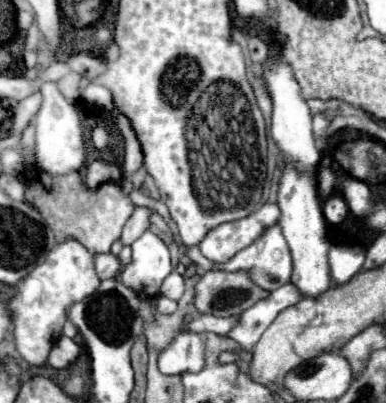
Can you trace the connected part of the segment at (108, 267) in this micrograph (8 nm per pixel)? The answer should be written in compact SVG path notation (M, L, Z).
M97 253L93 257L93 261L95 261L95 271L97 271L101 281L103 279L115 279L123 267L119 257L113 253Z

